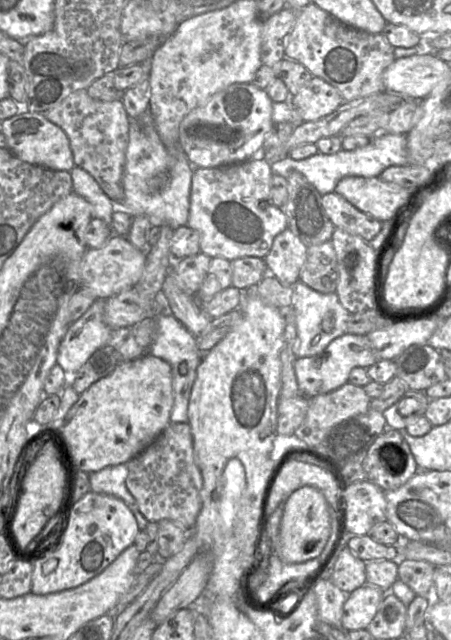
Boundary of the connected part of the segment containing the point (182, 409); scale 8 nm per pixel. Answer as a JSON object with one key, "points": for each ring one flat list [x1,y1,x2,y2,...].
{"points":[[163,312,157,317,152,318,156,318,157,320,157,335,149,349,149,354,165,360,172,368,174,401,170,413,170,422,187,423,189,398,196,379,197,367,199,366,204,354,202,354,197,348,196,337,173,315,168,312]]}

